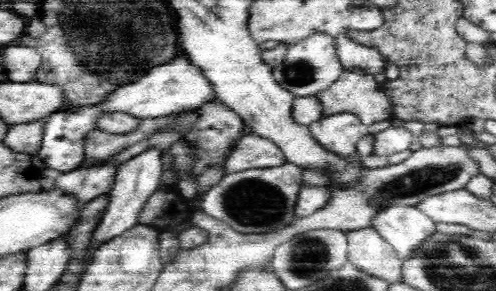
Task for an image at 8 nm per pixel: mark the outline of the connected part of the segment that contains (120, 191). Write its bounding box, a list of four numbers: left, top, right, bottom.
[84,147,164,266]

